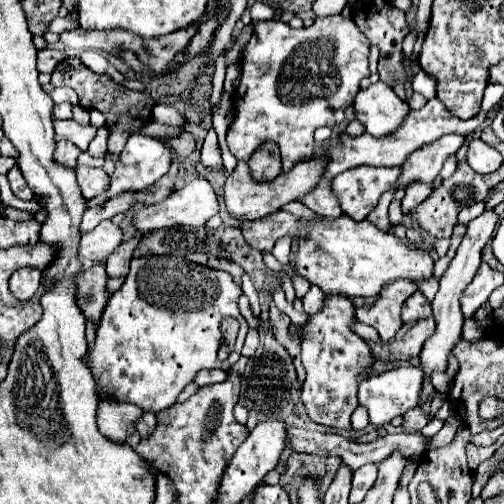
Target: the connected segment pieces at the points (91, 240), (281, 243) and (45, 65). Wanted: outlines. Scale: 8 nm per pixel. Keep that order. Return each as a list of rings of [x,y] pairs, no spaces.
[[[104,220],[94,230],[82,234],[80,238],[80,256],[104,264],[108,256],[122,244],[122,228]]]
[[[286,235],[280,238],[272,249],[272,254],[283,266],[287,266],[289,263],[291,243],[291,238]]]
[[[44,48],[38,52],[38,68],[40,72],[46,72],[46,74],[52,74],[52,70],[56,68],[56,64],[60,60],[64,60],[66,52],[60,50],[60,48]]]

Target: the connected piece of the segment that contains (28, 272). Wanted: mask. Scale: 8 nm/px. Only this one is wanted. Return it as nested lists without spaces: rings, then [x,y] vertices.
[[[20,268],[10,278],[10,290],[18,300],[28,302],[38,292],[40,282],[42,282],[42,272],[38,268]]]

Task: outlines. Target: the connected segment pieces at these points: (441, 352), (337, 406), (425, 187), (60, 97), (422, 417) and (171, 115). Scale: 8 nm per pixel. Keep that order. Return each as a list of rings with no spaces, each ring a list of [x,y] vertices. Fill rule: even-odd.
[[[486,210],[478,218],[474,218],[468,224],[468,232],[466,232],[460,248],[456,250],[456,256],[452,258],[448,270],[440,278],[440,290],[438,290],[436,298],[432,300],[432,310],[434,310],[434,318],[436,318],[436,332],[434,332],[432,338],[426,340],[426,344],[422,346],[422,352],[420,352],[422,370],[424,370],[424,400],[434,392],[434,388],[430,384],[430,374],[434,370],[442,370],[442,372],[446,370],[448,354],[452,352],[452,348],[456,344],[456,338],[460,338],[462,324],[464,324],[464,316],[462,316],[462,310],[460,310],[460,296],[464,294],[466,286],[472,282],[472,278],[474,278],[474,274],[476,274],[478,266],[480,266],[482,248],[492,238],[496,222],[498,222],[498,214],[494,210]]]
[[[326,294],[324,306],[316,314],[308,314],[306,324],[300,328],[302,336],[302,364],[306,368],[306,380],[302,384],[302,402],[306,406],[308,416],[324,426],[334,426],[334,428],[350,428],[350,416],[358,406],[358,374],[364,370],[370,370],[372,366],[372,350],[364,338],[360,338],[352,326],[356,322],[356,304],[344,296],[344,294]]]
[[[424,182],[412,184],[412,188],[408,188],[408,194],[402,200],[402,214],[408,214],[414,206],[422,204],[430,196],[430,192],[432,192],[430,184],[424,184]]]
[[[54,88],[54,92],[50,94],[54,98],[54,102],[70,102],[72,106],[80,106],[80,98],[76,96],[76,92],[72,88]]]
[[[412,408],[412,412],[406,412],[402,428],[404,430],[418,430],[420,432],[428,422],[430,422],[428,414],[424,414],[420,408]]]
[[[158,104],[158,106],[154,106],[152,122],[166,124],[166,126],[182,126],[184,124],[184,116],[180,112],[176,112],[174,108],[170,108],[170,106]]]

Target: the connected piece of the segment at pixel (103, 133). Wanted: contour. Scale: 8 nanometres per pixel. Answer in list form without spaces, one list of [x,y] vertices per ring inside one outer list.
[[[102,126],[102,128],[98,128],[96,138],[90,142],[88,152],[90,152],[92,156],[96,156],[96,158],[102,158],[102,156],[106,154],[106,140],[108,140],[108,128]]]

